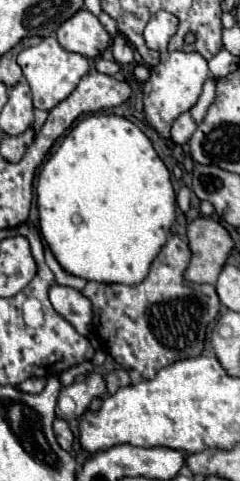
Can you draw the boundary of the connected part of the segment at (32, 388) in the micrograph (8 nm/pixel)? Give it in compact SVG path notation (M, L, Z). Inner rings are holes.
M29 378L17 386L17 390L25 392L25 394L39 394L39 392L43 392L43 388L45 388L43 378Z

